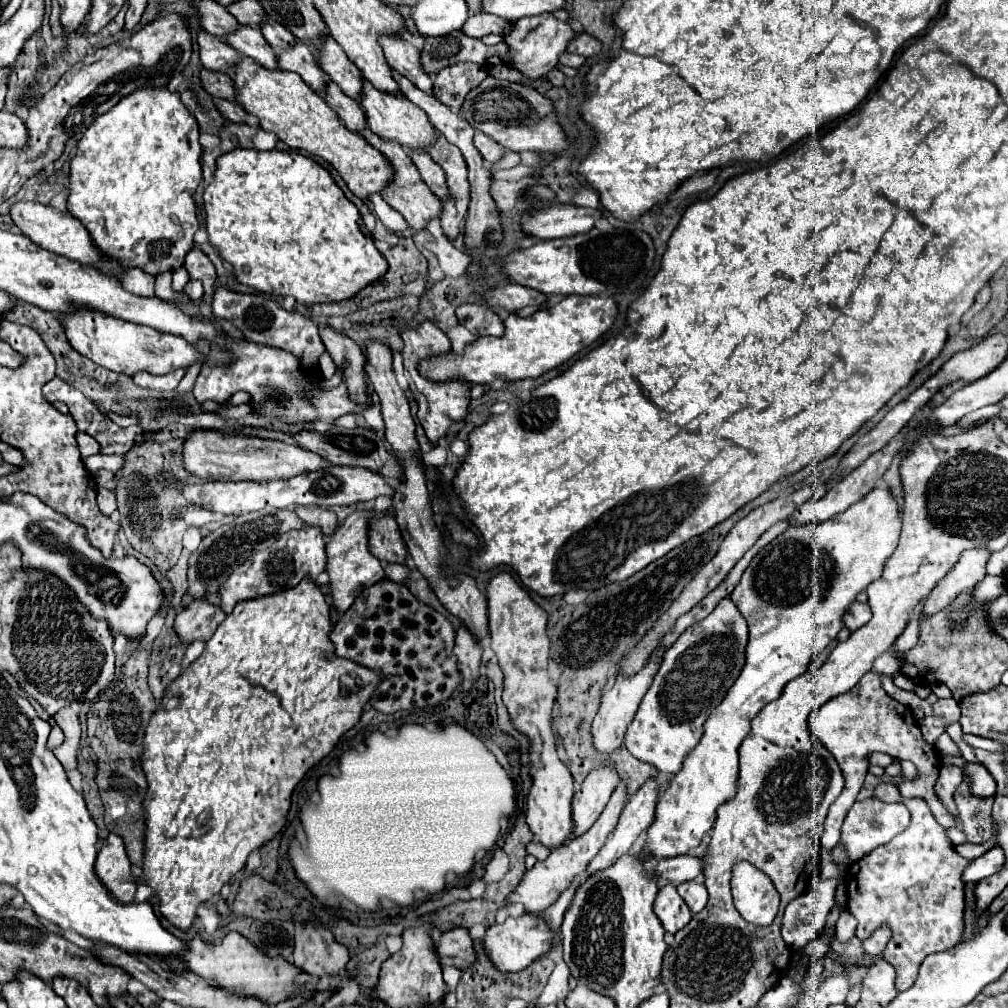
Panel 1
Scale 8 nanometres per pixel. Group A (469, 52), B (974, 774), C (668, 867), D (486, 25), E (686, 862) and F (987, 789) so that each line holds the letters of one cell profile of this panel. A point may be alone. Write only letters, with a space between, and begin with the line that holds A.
A
B F
C E
D

